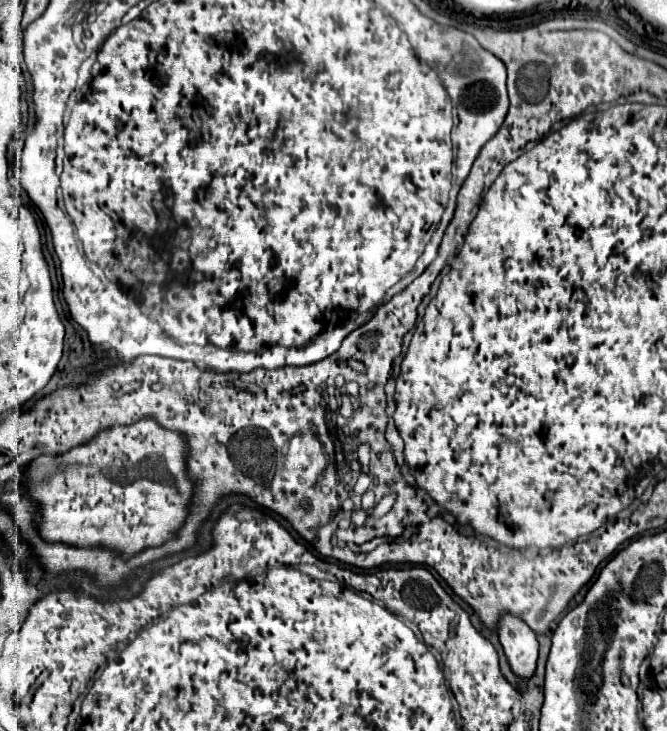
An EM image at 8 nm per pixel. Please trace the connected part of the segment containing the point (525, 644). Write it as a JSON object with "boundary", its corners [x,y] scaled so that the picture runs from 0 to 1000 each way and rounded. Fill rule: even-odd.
{"boundary":[[[756,837],[747,848],[747,873],[756,884],[768,917],[780,927],[795,927],[804,917],[807,903],[804,867],[777,843]]]}

